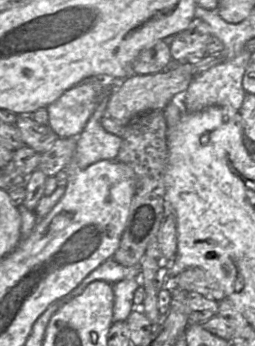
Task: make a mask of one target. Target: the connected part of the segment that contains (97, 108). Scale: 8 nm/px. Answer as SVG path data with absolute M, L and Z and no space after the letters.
M108 78L85 80L66 90L58 99L47 106L48 125L59 138L77 138L76 162L81 169L100 160L117 158L122 138L107 132L102 126L106 114L107 97L115 83Z

